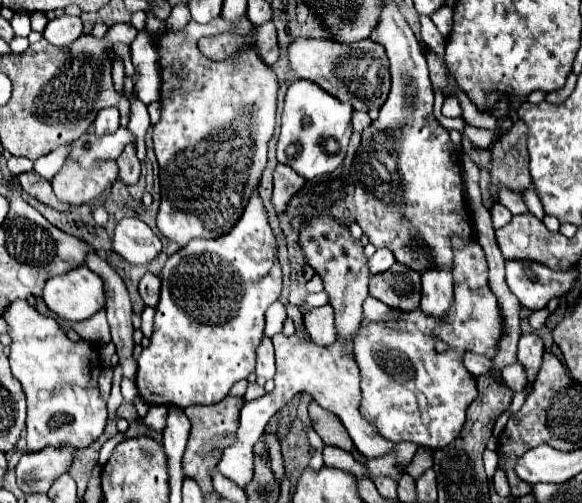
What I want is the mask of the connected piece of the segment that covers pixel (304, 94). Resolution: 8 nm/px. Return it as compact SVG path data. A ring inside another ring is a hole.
M295 80L289 84L281 114L281 134L277 142L277 160L281 164L291 166L297 174L301 174L305 180L317 178L321 174L333 172L345 156L349 136L351 136L351 112L353 108L349 102L339 102L331 94L325 94L317 84L309 80ZM333 138L339 144L339 150L335 154L329 154L325 148L325 142Z

